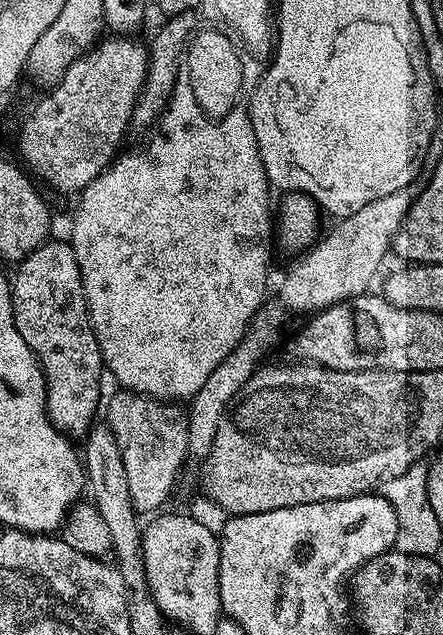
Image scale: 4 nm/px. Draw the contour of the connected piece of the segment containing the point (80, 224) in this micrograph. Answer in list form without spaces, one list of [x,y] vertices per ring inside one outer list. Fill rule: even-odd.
[[[183,74],[179,76],[178,81],[174,83],[174,92],[170,95],[170,101],[166,103],[165,108],[162,109],[161,116],[158,117],[156,123],[153,125],[152,131],[149,133],[149,135],[151,134],[150,141],[148,141],[139,152],[130,152],[127,156],[124,156],[124,154],[119,155],[106,171],[101,172],[87,188],[82,189],[80,195],[77,197],[77,200],[79,199],[78,209],[74,212],[74,225],[71,226],[70,237],[68,237],[70,249],[74,251],[74,257],[76,258],[78,269],[82,275],[82,289],[86,291],[86,304],[94,304],[94,316],[90,319],[90,324],[98,324],[96,338],[98,339],[98,345],[102,351],[102,363],[108,369],[109,375],[111,372],[111,374],[122,383],[119,385],[121,385],[125,391],[139,392],[142,396],[153,396],[155,400],[169,400],[171,402],[183,402],[182,400],[188,399],[189,396],[190,399],[197,397],[199,390],[204,386],[204,382],[208,382],[212,370],[216,370],[216,366],[220,366],[220,362],[226,360],[227,356],[233,352],[234,347],[237,346],[243,336],[246,335],[248,329],[251,327],[252,321],[255,319],[253,316],[257,314],[258,307],[261,306],[262,299],[266,296],[266,263],[270,260],[269,254],[266,253],[266,231],[268,231],[269,228],[271,231],[272,228],[272,204],[270,208],[271,189],[268,187],[264,166],[260,162],[256,134],[252,130],[252,126],[246,128],[246,124],[242,124],[242,120],[238,120],[238,115],[235,112],[230,115],[230,120],[226,120],[226,124],[206,124],[206,120],[202,120],[202,116],[198,116],[199,112],[201,112],[201,108],[197,105],[196,98],[193,97],[192,86],[189,84],[188,75]],[[90,280],[94,280],[94,284],[106,284],[106,288],[90,288]]]

